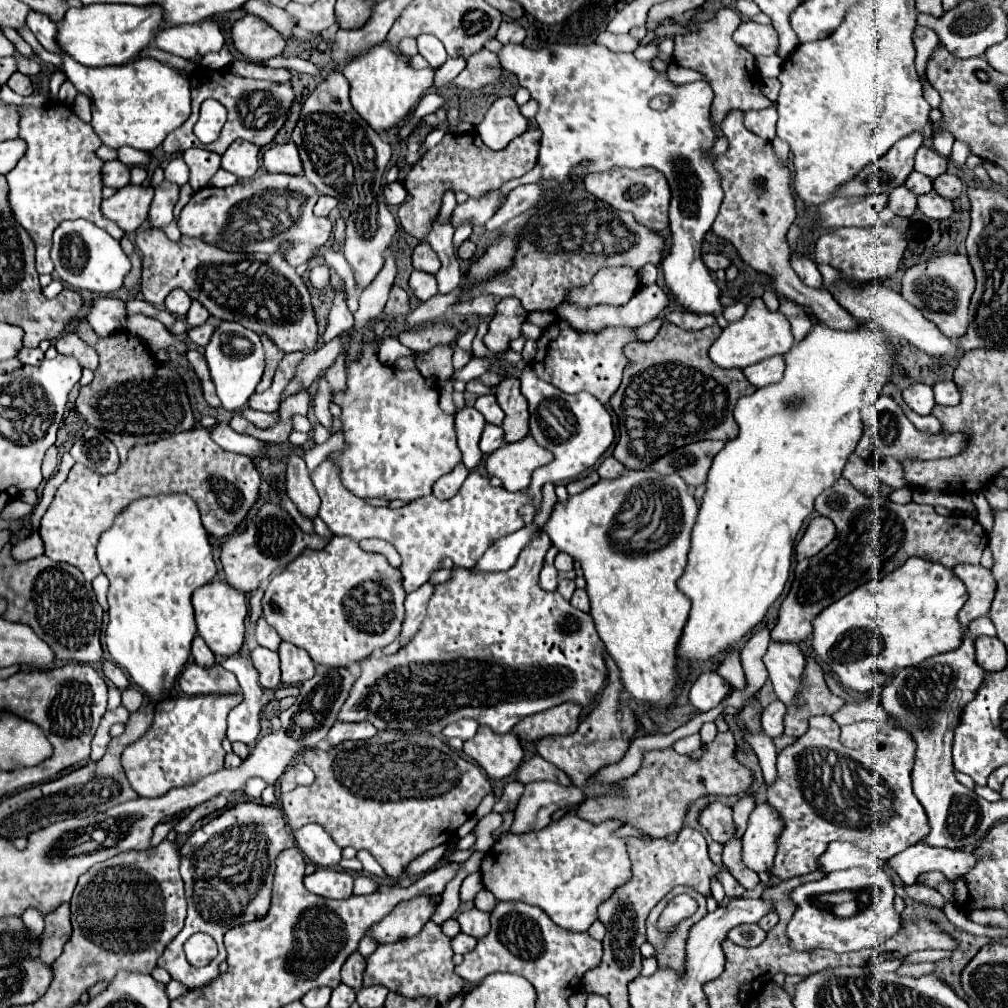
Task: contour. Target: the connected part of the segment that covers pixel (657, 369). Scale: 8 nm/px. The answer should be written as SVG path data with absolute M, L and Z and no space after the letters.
M666 322L654 340L626 346L630 364L624 370L622 384L612 396L610 406L622 424L614 458L628 470L648 470L652 462L670 450L696 440L728 442L738 436L732 410L740 396L754 394L756 388L746 380L740 368L726 370L710 360L708 348L718 336L718 324L686 332Z

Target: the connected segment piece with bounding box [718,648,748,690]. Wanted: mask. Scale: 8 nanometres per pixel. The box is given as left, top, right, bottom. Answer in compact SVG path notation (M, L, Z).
M732 648L724 662L718 666L718 674L722 678L728 680L730 686L734 686L736 690L744 690L746 688L746 674L744 674L744 668L742 668L742 662L740 662L740 652L736 648Z

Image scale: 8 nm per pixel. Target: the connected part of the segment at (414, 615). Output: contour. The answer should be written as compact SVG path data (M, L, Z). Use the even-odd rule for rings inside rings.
M428 582L428 584L420 586L416 592L412 592L412 594L406 596L406 620L402 624L402 636L406 640L410 640L418 632L418 628L420 628L424 616L426 616L428 600L434 594L434 586L436 584Z

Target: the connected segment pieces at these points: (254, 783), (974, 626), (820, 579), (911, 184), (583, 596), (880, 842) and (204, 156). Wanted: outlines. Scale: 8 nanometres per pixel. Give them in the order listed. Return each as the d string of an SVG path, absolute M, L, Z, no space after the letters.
M255 777L250 778L250 780L244 784L242 792L244 792L246 796L250 796L252 800L260 800L260 794L262 794L264 788L266 788L266 782L259 777Z
M988 616L974 620L974 622L966 628L966 632L968 632L968 636L970 636L970 632L972 632L972 638L978 638L978 636L982 636L982 634L986 634L986 636L996 636L996 628L994 628L994 624L992 624L992 620L990 620Z
M846 478L826 488L814 502L820 516L828 516L838 530L834 542L808 560L800 560L796 576L786 600L780 606L778 622L772 628L776 642L800 642L812 634L812 620L832 602L872 580L880 580L910 556L940 562L948 568L956 564L980 564L982 550L988 544L988 534L976 518L952 514L940 516L932 506L916 502L896 504L888 498L866 498Z
M912 172L912 174L908 176L908 180L906 180L906 186L908 186L916 196L932 192L932 180L930 180L928 176L920 174L920 172Z
M576 588L576 592L574 592L574 596L572 596L572 606L574 608L578 608L578 610L582 610L582 612L588 612L590 610L590 604L588 604L588 594L586 594L586 590L578 590Z
M814 716L810 718L808 732L778 754L778 776L774 784L768 786L768 800L786 822L786 828L778 838L778 854L774 866L770 868L770 874L780 880L790 880L818 870L818 858L834 840L858 844L872 854L878 854L886 862L908 846L920 842L926 832L930 832L926 812L912 792L910 772L914 742L910 734L906 730L886 726L882 732L876 734L874 742L868 742L860 750L842 746L838 736L840 726L830 716Z
M190 148L182 154L184 162L188 164L190 170L189 185L194 190L206 188L210 184L210 178L218 172L220 168L220 156L214 152L206 152L200 148Z

